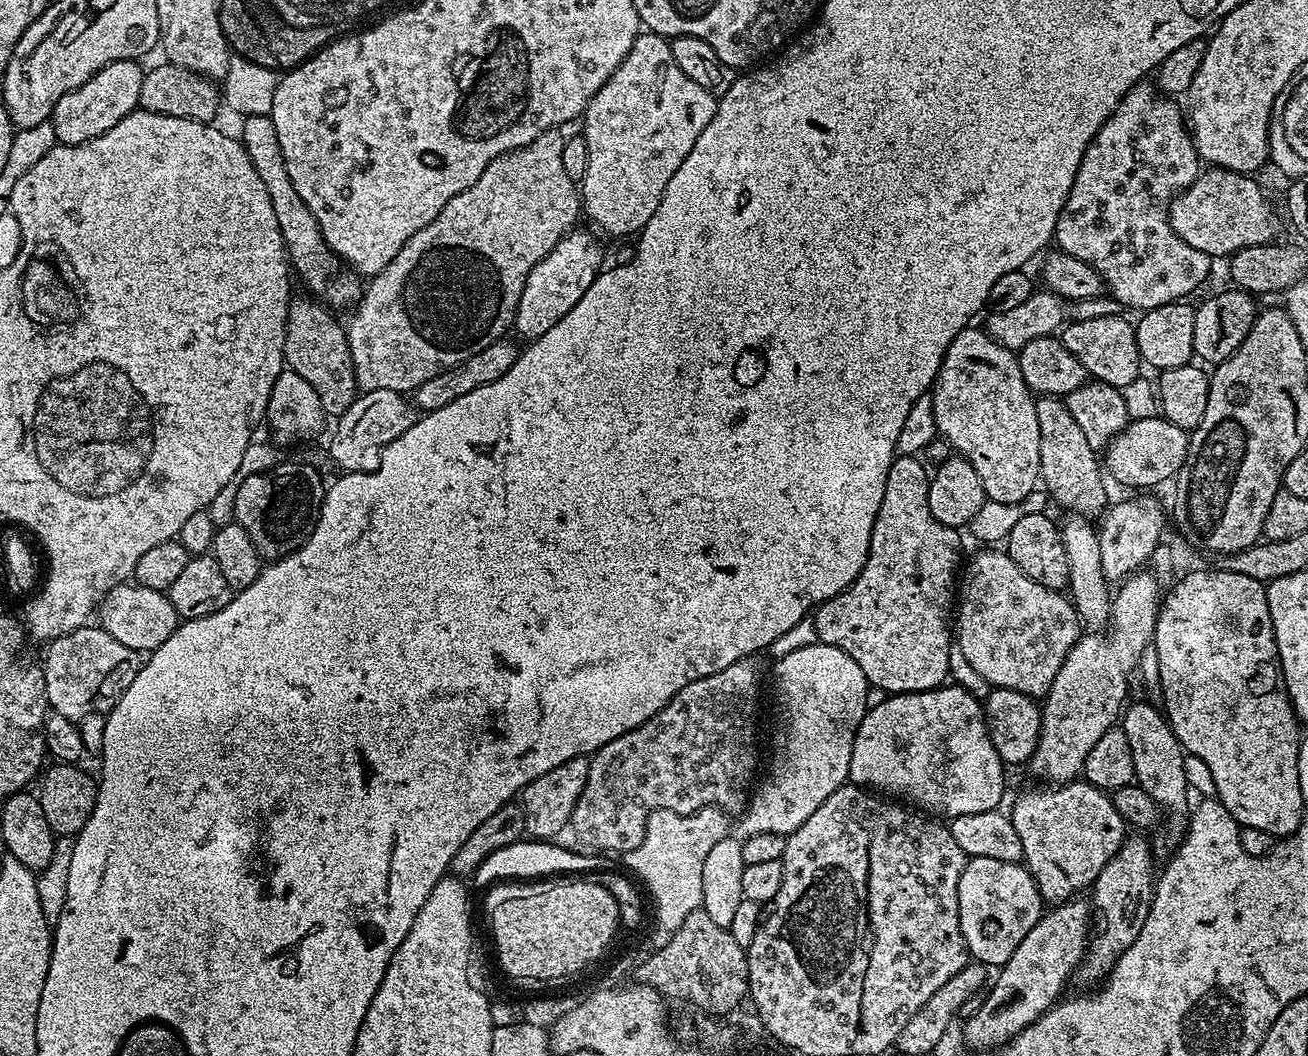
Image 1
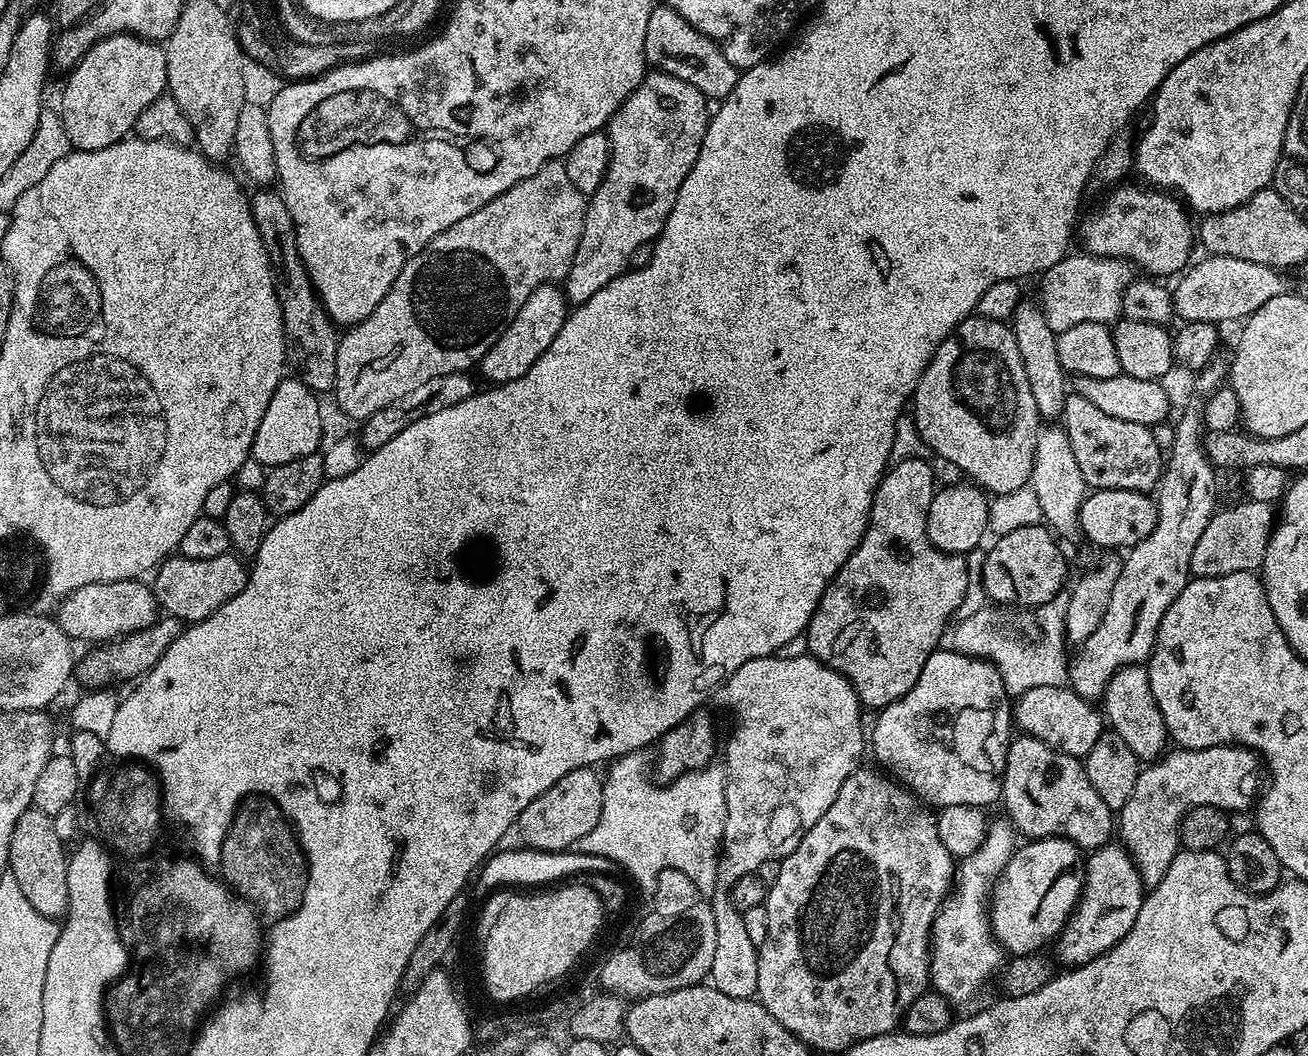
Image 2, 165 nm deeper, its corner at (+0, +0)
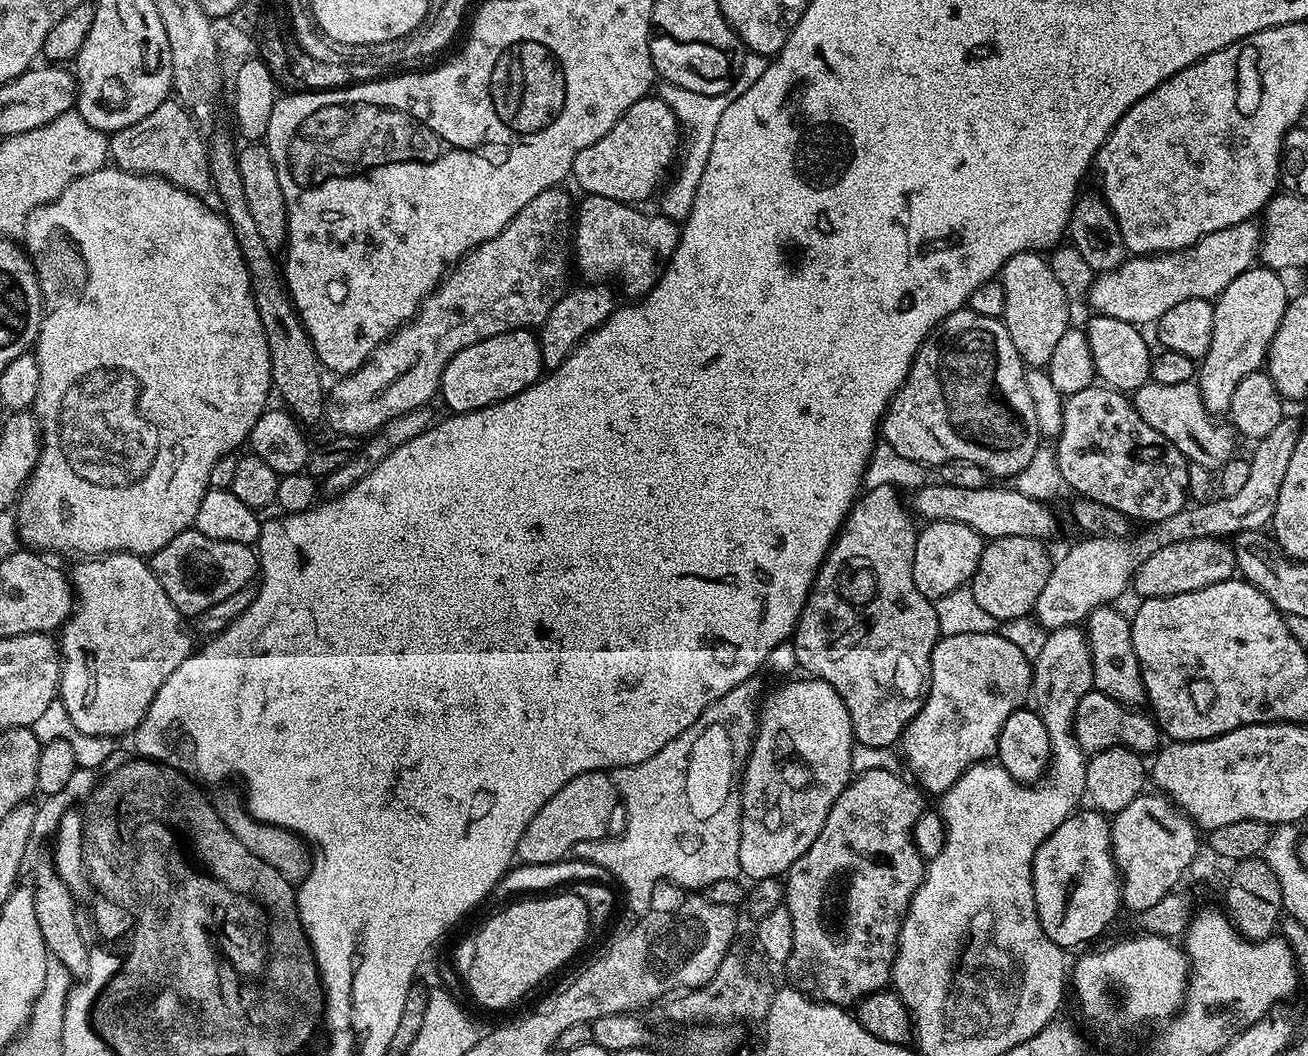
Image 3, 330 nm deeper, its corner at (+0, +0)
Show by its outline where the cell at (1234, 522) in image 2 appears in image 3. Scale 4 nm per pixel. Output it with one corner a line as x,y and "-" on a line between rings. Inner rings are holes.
1207,536
1197,540
1174,542
1170,546
1162,546
1138,566
1132,577
1131,587
1136,588
1137,597
1158,598
1186,594
1190,590
1202,590
1206,586
1214,586
1223,580
1233,579
1236,567
1236,549
1227,539

